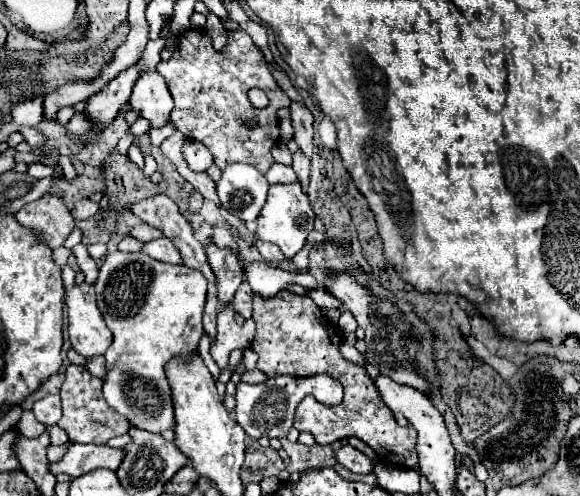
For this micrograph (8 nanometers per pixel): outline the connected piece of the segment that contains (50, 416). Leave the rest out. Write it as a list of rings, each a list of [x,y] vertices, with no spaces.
[[[44,396],[40,400],[34,402],[32,412],[36,416],[38,422],[42,422],[44,426],[54,426],[58,424],[62,410],[60,410],[60,396]]]

